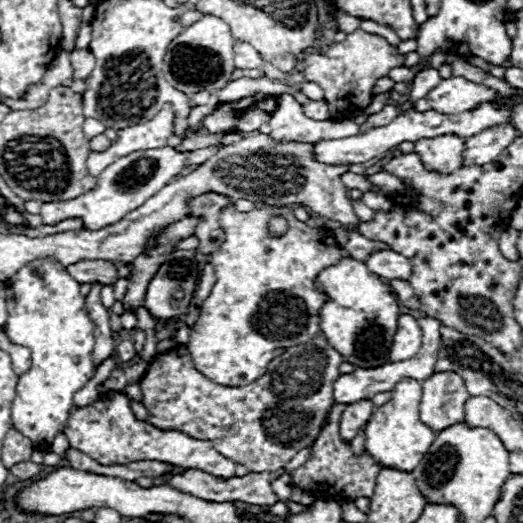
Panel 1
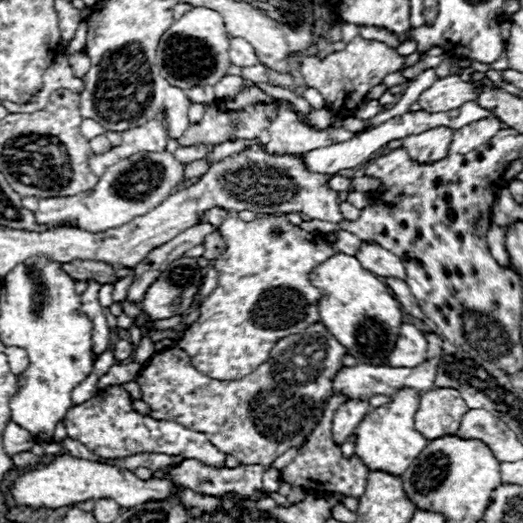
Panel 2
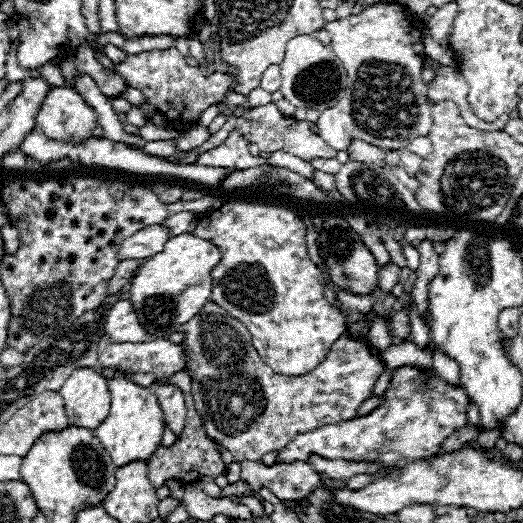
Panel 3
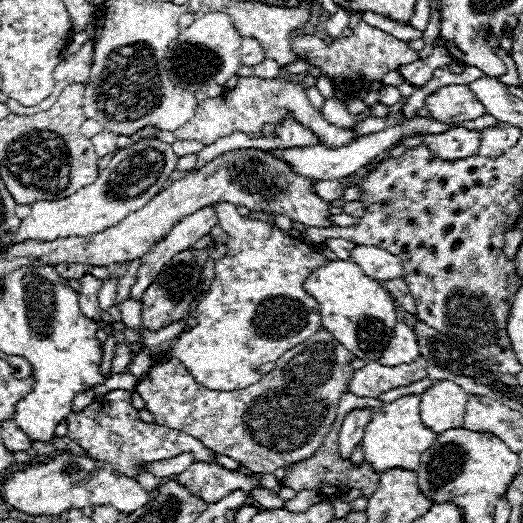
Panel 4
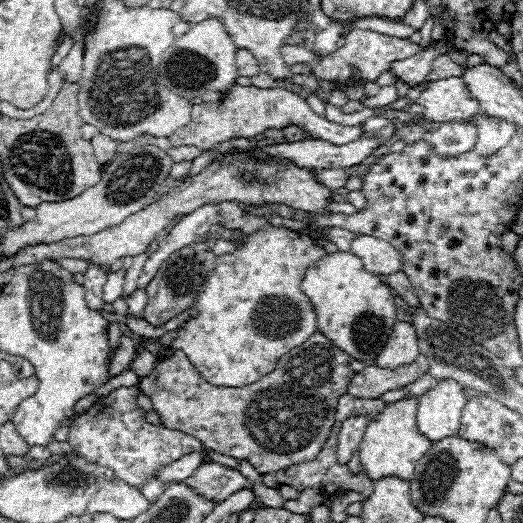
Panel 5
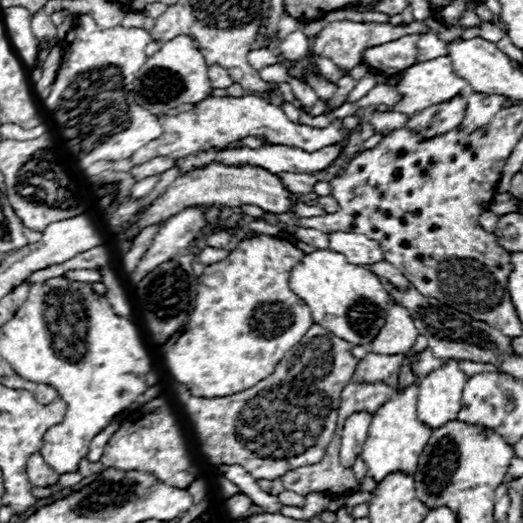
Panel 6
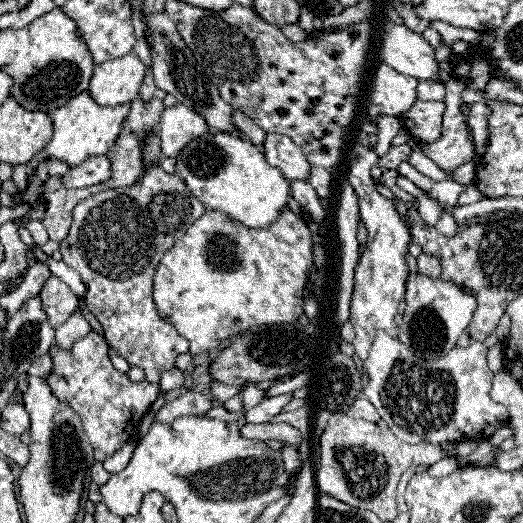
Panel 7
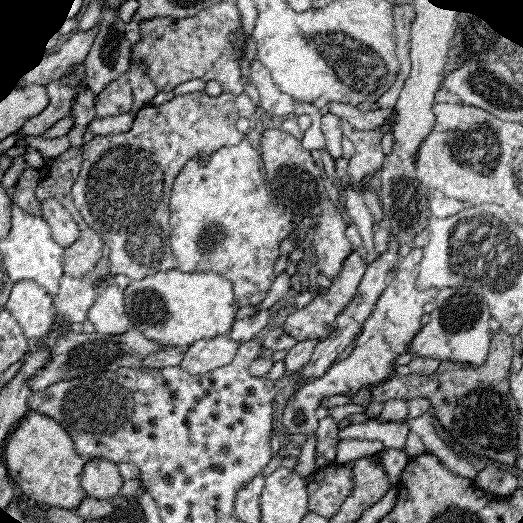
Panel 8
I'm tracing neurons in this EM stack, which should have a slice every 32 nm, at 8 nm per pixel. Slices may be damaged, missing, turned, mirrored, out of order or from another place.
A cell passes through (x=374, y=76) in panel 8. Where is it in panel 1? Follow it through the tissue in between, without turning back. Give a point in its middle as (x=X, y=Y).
(x=45, y=309)

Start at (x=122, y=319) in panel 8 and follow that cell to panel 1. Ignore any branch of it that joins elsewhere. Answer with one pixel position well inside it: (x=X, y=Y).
(x=409, y=339)

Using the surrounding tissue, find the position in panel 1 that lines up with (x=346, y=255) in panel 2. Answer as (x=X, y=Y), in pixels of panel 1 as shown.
(x=351, y=258)

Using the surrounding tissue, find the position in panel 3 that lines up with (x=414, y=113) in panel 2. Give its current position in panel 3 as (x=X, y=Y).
(x=97, y=138)

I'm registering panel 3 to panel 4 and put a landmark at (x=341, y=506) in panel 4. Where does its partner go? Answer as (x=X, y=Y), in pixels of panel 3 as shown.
(x=179, y=494)

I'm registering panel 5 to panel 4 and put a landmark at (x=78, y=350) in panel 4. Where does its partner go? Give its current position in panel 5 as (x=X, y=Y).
(x=82, y=347)

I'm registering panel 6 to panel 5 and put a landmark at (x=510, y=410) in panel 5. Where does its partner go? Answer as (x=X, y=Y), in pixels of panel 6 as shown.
(x=513, y=382)

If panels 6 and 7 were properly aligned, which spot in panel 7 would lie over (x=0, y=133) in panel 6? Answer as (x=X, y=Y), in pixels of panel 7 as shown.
(x=404, y=522)

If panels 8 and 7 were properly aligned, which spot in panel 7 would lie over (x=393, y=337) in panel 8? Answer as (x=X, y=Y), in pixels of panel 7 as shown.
(x=386, y=273)

